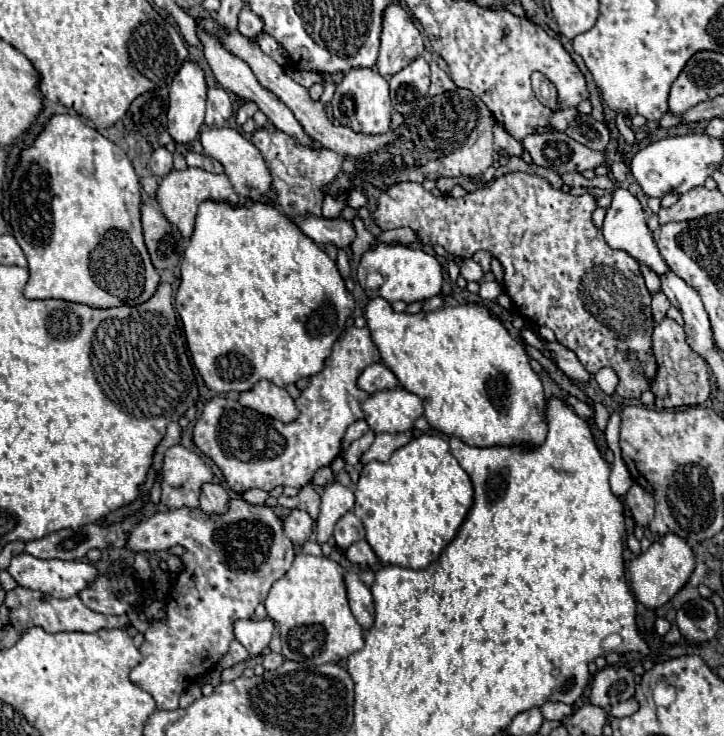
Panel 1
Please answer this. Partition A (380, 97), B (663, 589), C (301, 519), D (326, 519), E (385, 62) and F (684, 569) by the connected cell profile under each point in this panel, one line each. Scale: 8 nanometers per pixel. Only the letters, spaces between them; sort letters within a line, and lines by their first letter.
A
B F
C
D
E

